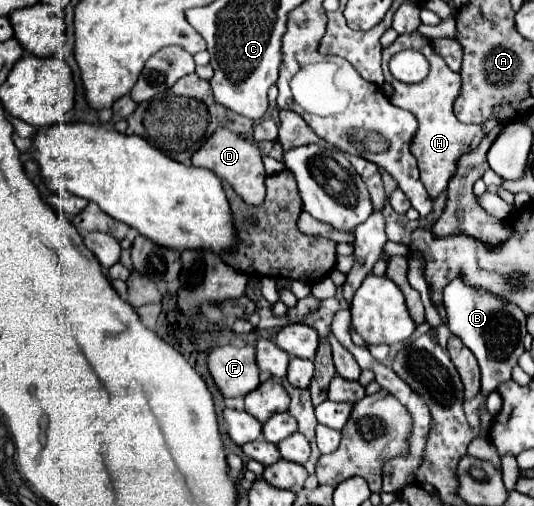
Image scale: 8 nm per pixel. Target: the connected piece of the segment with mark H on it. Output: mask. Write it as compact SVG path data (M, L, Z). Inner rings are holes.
M419 32L413 34L401 34L393 46L383 50L383 74L385 74L385 82L389 82L393 86L393 94L389 96L391 104L409 110L411 114L415 114L419 128L415 132L415 140L411 140L411 154L415 154L417 162L419 162L419 170L421 170L421 182L425 186L425 190L429 192L431 200L435 200L437 196L441 196L447 190L447 184L451 180L451 176L455 174L455 160L459 160L459 156L471 152L471 148L477 148L479 142L485 138L485 130L483 124L477 126L467 126L461 124L455 114L453 114L453 104L461 92L461 76L457 72L453 72L445 60L433 50L433 44L429 38L425 38ZM405 48L413 48L413 50L421 50L421 54L425 54L425 58L431 64L431 72L427 76L427 80L419 82L419 84L403 84L399 80L395 80L387 68L389 60L393 54L405 50Z

